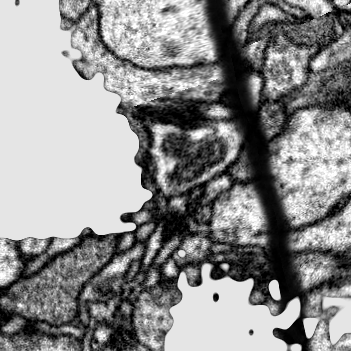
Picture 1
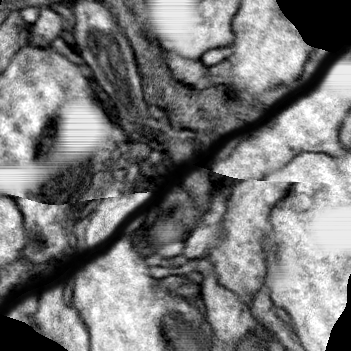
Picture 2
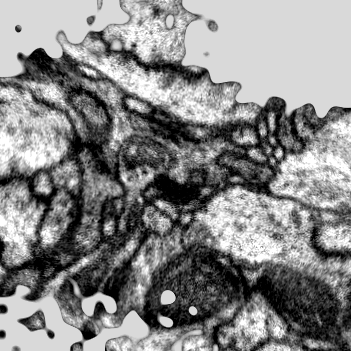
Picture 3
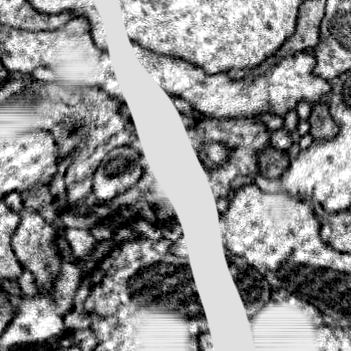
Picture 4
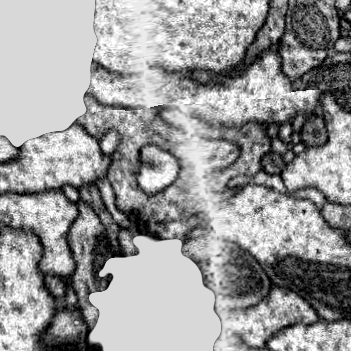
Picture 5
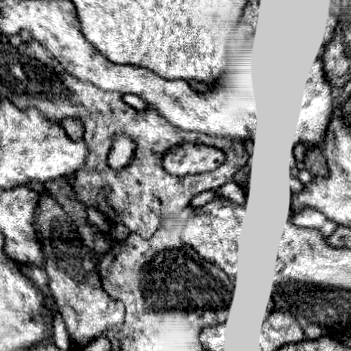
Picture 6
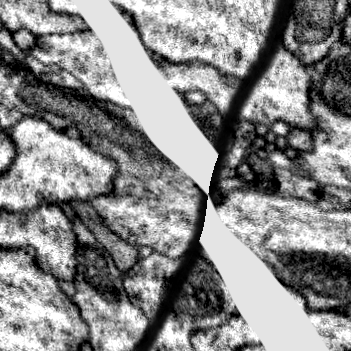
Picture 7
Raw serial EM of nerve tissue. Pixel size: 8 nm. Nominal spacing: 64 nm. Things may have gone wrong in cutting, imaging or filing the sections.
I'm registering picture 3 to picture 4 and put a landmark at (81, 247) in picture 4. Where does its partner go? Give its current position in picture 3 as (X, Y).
(112, 236)

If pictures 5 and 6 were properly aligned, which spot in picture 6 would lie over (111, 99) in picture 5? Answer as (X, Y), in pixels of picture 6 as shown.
(108, 84)

